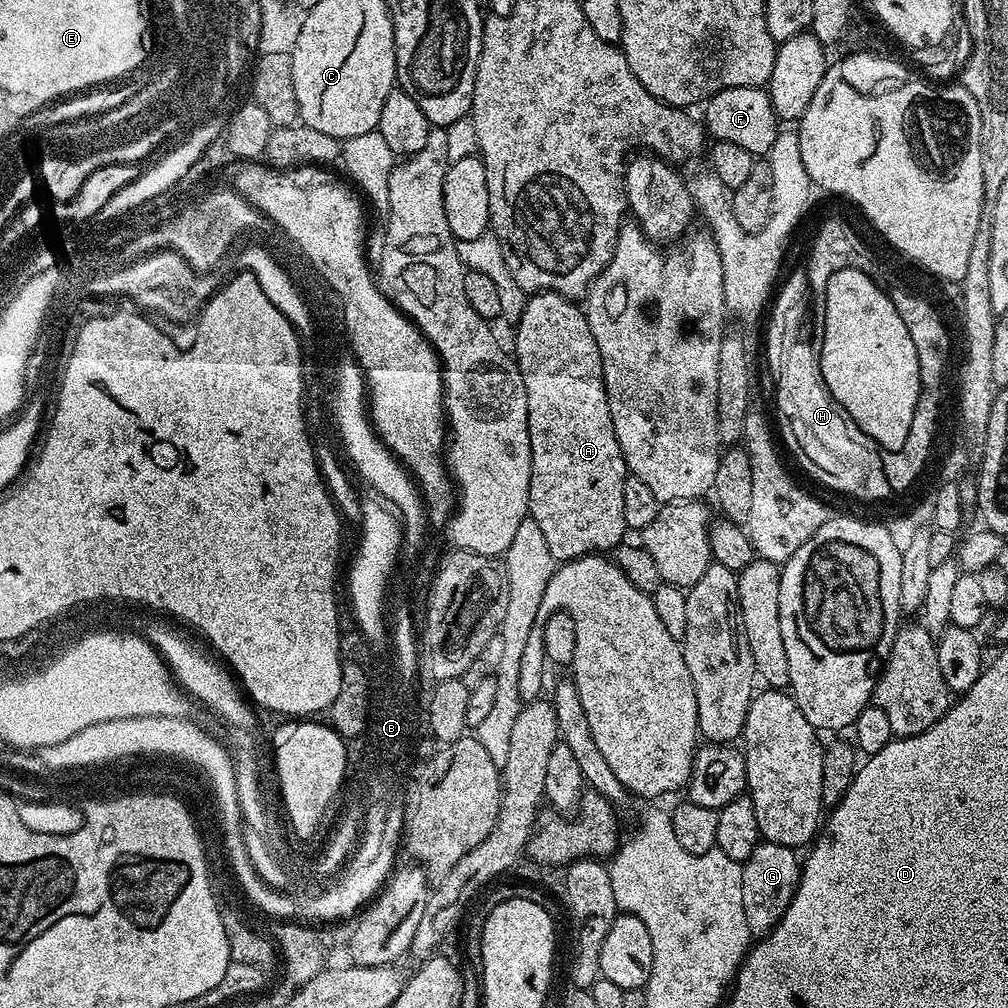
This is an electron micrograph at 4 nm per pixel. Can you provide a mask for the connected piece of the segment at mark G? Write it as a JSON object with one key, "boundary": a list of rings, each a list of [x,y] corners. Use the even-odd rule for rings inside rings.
{"boundary":[[[762,840],[754,848],[750,858],[743,863],[742,910],[745,911],[748,933],[754,938],[763,938],[772,932],[789,908],[793,894],[800,884],[801,863],[797,853],[778,843]]]}

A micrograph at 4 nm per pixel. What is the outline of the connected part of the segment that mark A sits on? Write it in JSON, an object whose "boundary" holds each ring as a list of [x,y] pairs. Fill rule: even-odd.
{"boundary":[[[537,292],[528,296],[526,306],[522,310],[519,322],[514,325],[516,332],[516,352],[514,359],[520,368],[522,382],[526,386],[526,402],[528,403],[528,433],[530,434],[530,494],[528,495],[528,516],[538,522],[542,535],[546,537],[546,546],[550,546],[553,560],[577,560],[580,556],[608,554],[617,544],[625,539],[626,529],[622,518],[622,486],[624,479],[630,475],[624,465],[624,455],[618,446],[618,438],[614,434],[614,422],[610,418],[610,402],[606,398],[606,386],[602,374],[602,354],[598,354],[598,342],[594,342],[594,334],[590,334],[588,318],[583,307],[567,296],[559,296],[557,292]]]}

